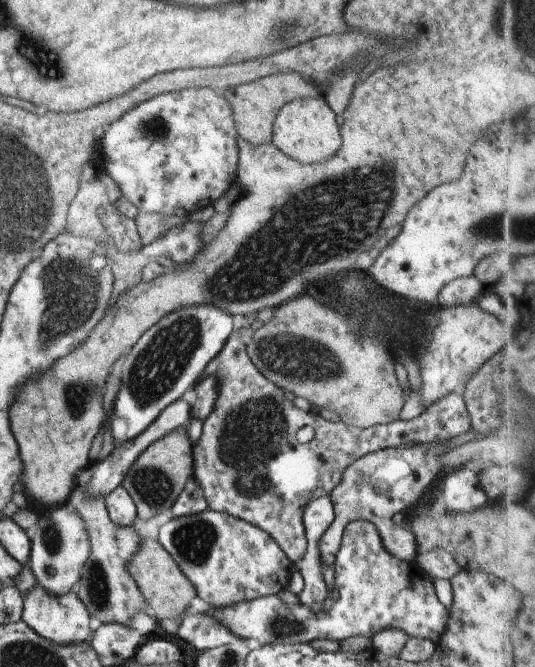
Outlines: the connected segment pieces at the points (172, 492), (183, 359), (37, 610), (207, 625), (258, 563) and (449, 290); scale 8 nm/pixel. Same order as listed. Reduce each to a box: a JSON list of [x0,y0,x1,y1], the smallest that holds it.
[[122,427,194,520],[110,304,232,446],[21,584,90,646],[176,612,236,651],[158,509,291,608],[434,276,484,308]]

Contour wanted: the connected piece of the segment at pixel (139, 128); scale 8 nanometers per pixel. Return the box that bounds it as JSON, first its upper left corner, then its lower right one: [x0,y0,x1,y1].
[102,90,239,218]

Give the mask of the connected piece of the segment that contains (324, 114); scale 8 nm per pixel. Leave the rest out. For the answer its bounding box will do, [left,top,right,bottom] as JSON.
[271,97,342,164]

